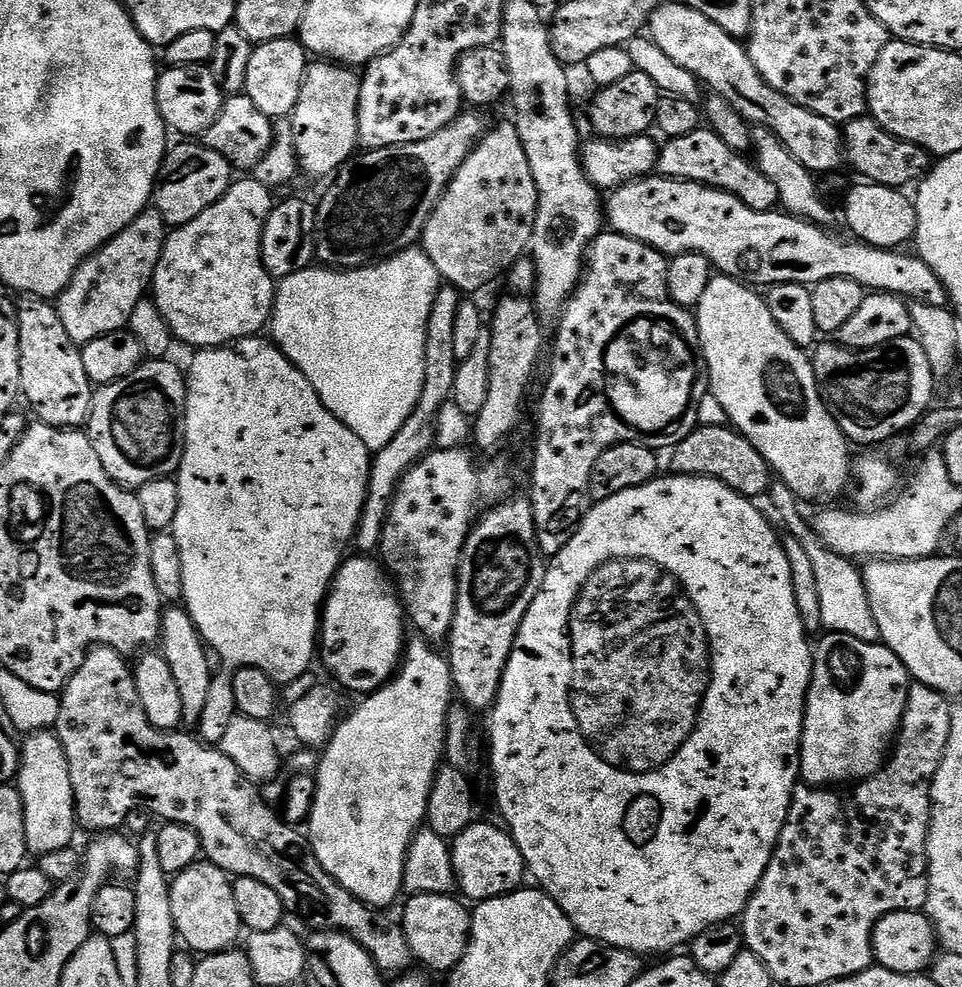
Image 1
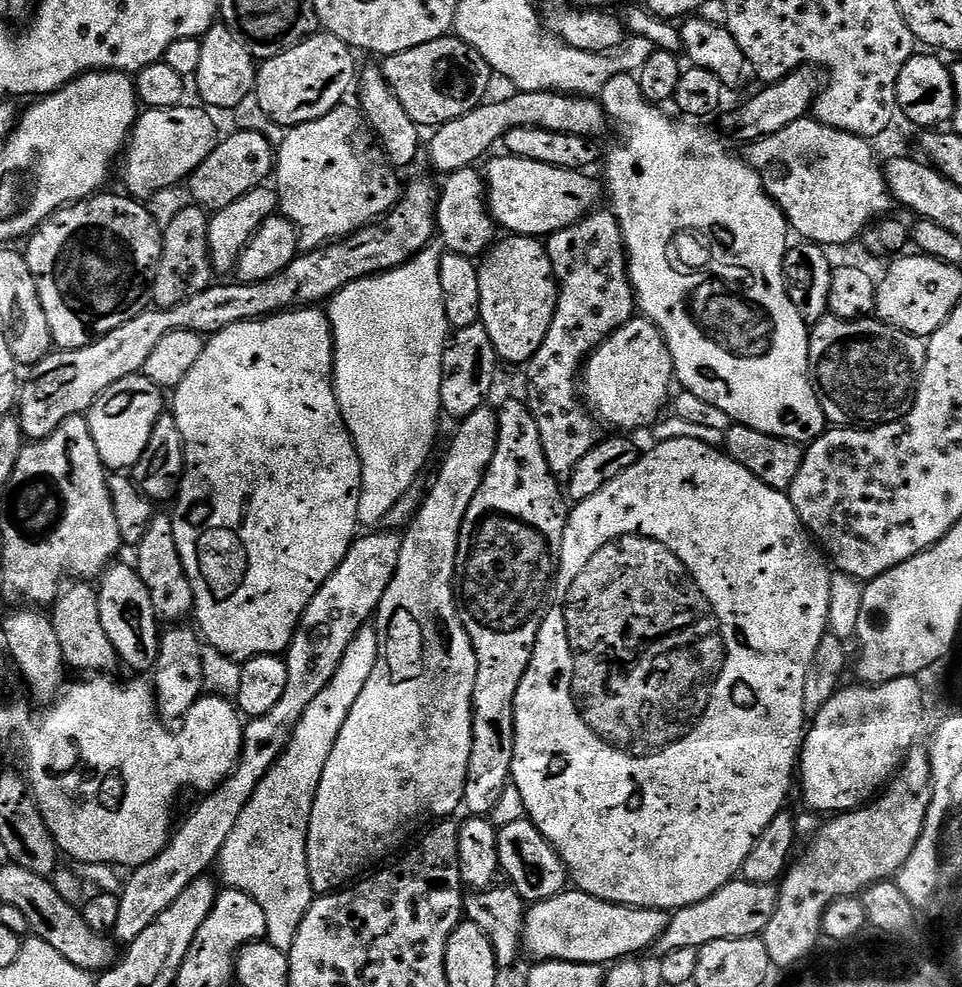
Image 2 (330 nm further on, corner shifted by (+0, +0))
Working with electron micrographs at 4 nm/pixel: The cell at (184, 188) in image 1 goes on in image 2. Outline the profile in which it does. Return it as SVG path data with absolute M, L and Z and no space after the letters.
M233 131L233 136L228 136L217 143L216 148L202 166L193 170L186 187L192 191L192 196L197 205L205 210L215 210L230 206L230 202L238 202L242 194L261 187L264 180L274 172L274 146L269 142L269 137L262 133Z

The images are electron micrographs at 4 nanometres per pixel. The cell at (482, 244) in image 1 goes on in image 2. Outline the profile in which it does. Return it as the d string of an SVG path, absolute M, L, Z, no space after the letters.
M475 167L447 173L443 177L444 188L439 189L436 202L436 232L445 249L454 254L480 258L492 248L497 239L498 225L492 219L486 199L486 180L476 173Z

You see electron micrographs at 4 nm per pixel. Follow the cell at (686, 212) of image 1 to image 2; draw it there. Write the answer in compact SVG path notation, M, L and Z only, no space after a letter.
M507 154L494 156L487 161L486 199L492 219L505 233L547 238L579 222L597 207L596 199L599 196L601 199L601 181L591 180L587 171L546 166L542 162Z

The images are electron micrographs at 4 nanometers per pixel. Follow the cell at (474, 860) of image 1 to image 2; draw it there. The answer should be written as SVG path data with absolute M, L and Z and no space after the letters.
M527 818L499 829L498 858L500 872L508 875L505 876L507 883L516 888L520 897L526 902L554 898L569 887L568 872L556 847Z

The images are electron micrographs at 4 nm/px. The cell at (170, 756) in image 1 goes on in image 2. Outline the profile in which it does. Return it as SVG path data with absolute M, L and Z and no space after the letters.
M76 582L65 587L50 608L54 634L58 634L65 665L69 669L85 668L88 674L103 673L117 663L114 646L110 646L110 638L106 638L106 629L102 626L102 614L98 614L96 594L97 589L91 583Z

